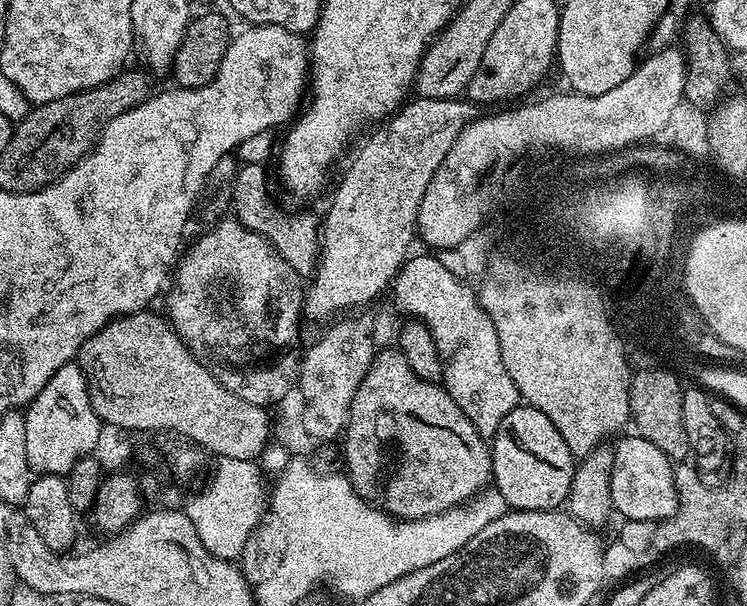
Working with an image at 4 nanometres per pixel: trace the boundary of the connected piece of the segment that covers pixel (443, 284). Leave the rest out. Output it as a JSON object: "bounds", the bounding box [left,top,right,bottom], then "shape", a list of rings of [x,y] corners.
{"bounds":[391,255,521,438],"shape":[[[439,255],[416,256],[405,260],[391,285],[391,295],[400,299],[400,308],[408,318],[423,320],[434,334],[438,354],[444,363],[444,379],[450,398],[474,422],[478,434],[491,438],[502,426],[502,418],[510,414],[521,403],[520,392],[514,386],[514,378],[506,374],[502,362],[502,350],[498,346],[498,330],[490,322],[490,314],[482,310],[480,297],[471,283],[454,278],[446,266],[442,266]]]}

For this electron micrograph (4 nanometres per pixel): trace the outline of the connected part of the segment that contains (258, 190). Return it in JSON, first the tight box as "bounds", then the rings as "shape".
{"bounds":[232,164,320,278],"shape":[[[246,164],[237,169],[232,195],[232,212],[234,218],[244,228],[263,236],[273,248],[279,259],[284,260],[298,275],[310,278],[319,267],[320,253],[320,220],[310,212],[288,214],[274,206],[268,194],[267,167],[263,164]]]}

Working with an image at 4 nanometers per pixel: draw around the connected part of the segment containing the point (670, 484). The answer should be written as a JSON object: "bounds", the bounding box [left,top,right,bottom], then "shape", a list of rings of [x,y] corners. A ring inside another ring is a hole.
{"bounds":[610,434,678,522],"shape":[[[635,434],[621,435],[614,444],[610,494],[613,509],[617,513],[621,512],[624,520],[651,520],[653,522],[670,520],[678,506],[673,461],[669,460],[666,454],[662,454],[662,450],[654,446],[654,442],[646,442],[646,438]]]}

